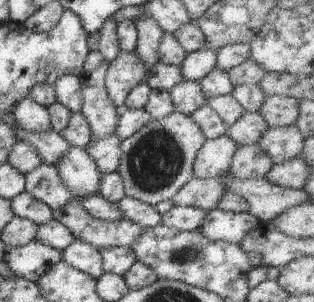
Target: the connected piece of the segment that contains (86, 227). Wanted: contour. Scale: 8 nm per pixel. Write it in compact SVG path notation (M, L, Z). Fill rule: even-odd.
M74 196L62 208L53 210L52 214L54 219L68 228L74 238L99 250L116 246L130 248L145 230L131 220L108 222L94 218L82 206L81 200Z

